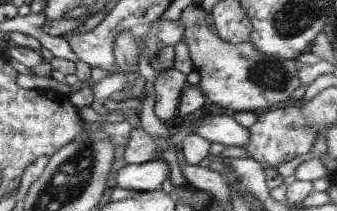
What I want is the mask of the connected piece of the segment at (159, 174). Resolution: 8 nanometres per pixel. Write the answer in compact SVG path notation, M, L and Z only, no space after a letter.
M151 160L141 164L127 164L118 172L117 187L131 190L135 194L161 189L163 181L169 177L171 168L163 160Z

